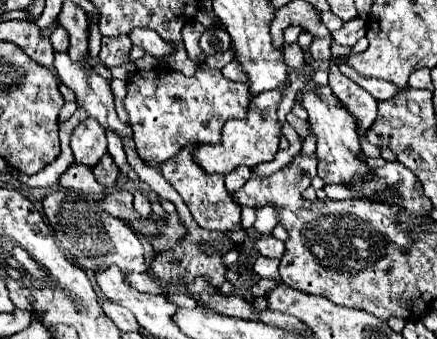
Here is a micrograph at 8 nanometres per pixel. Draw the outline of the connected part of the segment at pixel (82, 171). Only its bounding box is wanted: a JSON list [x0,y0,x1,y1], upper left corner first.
[59,165,105,195]

